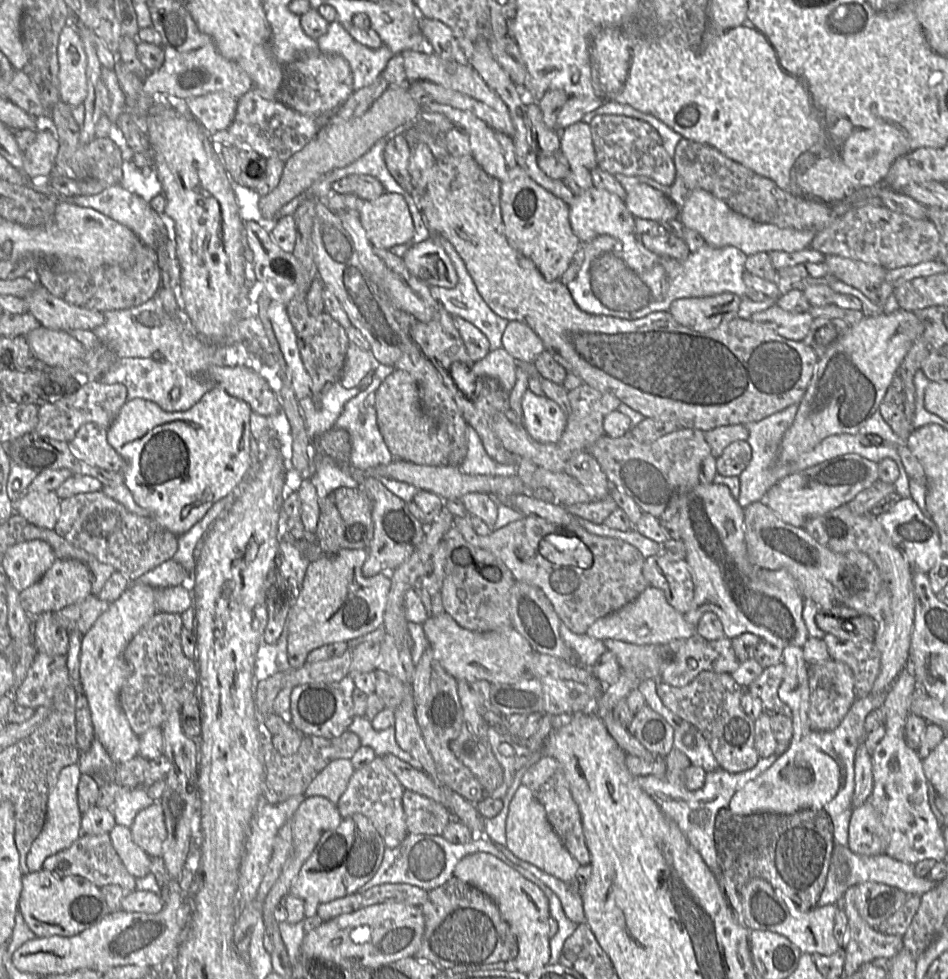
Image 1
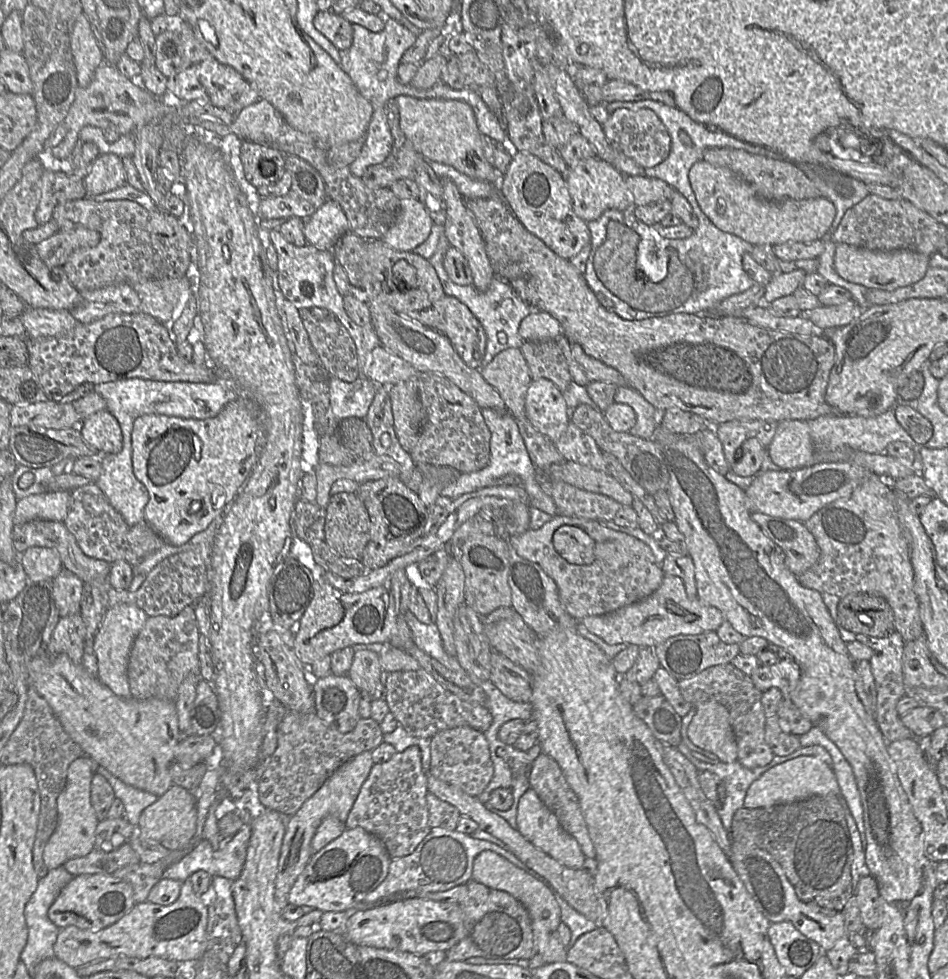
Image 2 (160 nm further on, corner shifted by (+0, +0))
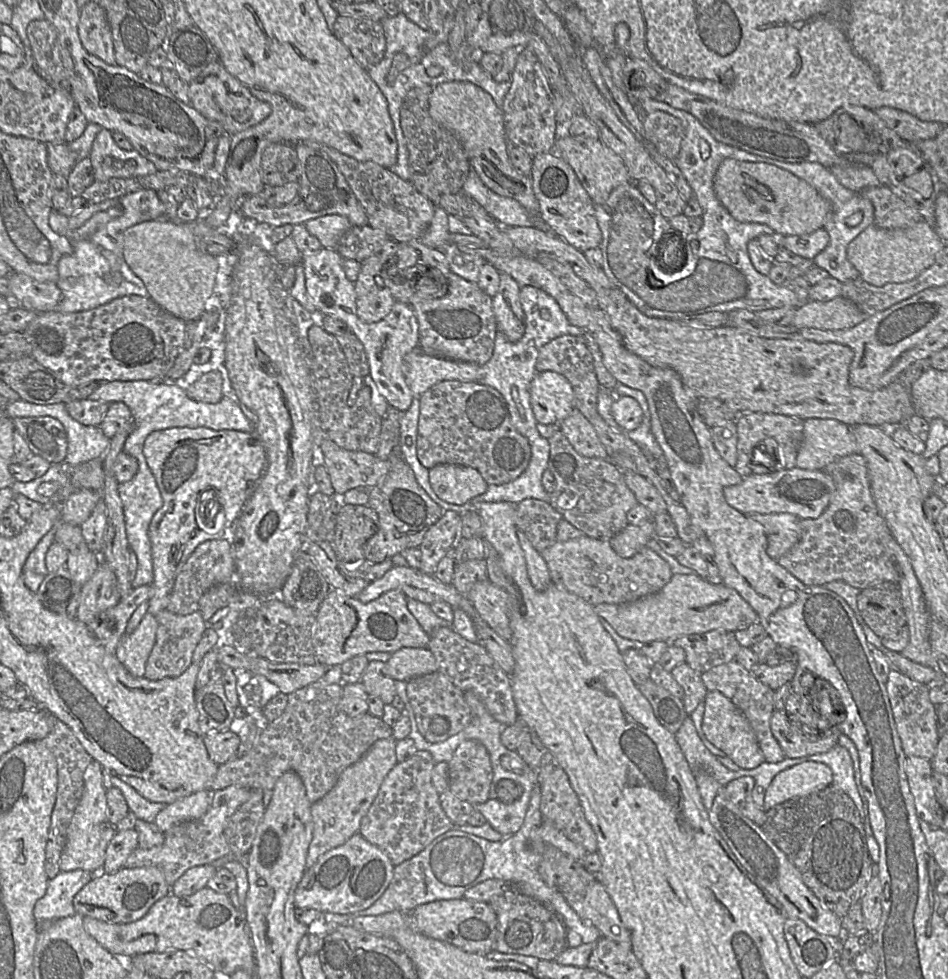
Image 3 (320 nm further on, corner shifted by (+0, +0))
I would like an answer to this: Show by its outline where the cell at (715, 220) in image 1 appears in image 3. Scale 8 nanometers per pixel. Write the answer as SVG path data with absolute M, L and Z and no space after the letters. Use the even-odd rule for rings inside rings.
M724 159L716 171L713 185L717 198L734 219L765 224L785 236L809 234L824 227L833 211L831 202L804 179L764 162Z

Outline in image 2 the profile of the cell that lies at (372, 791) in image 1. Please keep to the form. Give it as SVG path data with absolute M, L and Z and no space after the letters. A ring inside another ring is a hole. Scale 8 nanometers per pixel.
M411 746L395 753L386 762L374 764L349 812L345 826L348 829L361 827L379 837L392 859L407 856L415 851L432 829L426 800L428 792L421 750L418 746Z

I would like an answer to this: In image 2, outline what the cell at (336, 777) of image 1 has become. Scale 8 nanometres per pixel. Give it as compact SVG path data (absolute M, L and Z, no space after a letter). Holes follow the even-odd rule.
M365 751L354 756L336 769L321 788L306 800L296 813L287 819L274 892L275 902L280 910L283 911L284 907L288 905L289 892L313 855L311 842L317 828L323 819L329 816L336 817L342 823L346 823L349 812L374 764L371 751Z

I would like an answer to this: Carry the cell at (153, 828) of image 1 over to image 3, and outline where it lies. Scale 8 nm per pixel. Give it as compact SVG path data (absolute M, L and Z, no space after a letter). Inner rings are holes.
M202 790L182 797L161 810L155 820L155 825L162 832L189 820L201 818L211 804L211 795L215 791Z

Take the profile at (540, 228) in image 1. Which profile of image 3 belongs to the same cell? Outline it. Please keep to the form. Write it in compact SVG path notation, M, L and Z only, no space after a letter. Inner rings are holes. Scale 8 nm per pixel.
M558 154L533 157L530 174L532 190L539 204L539 216L553 234L580 252L600 248L602 233L595 216L595 204L583 188L573 168Z

